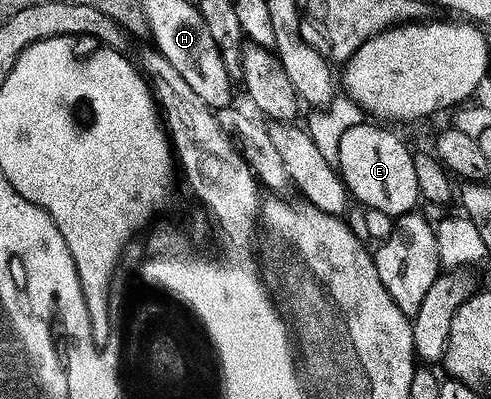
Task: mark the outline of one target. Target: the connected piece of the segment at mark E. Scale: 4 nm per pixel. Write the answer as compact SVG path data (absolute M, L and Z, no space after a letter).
M364 122L345 130L340 140L337 171L348 193L354 199L356 196L364 209L372 208L390 218L398 218L420 203L412 149L407 149L387 128Z

